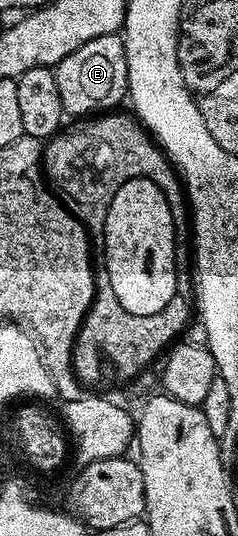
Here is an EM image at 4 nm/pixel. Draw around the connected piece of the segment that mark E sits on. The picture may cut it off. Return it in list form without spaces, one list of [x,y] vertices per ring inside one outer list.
[[[117,34],[91,38],[91,42],[79,46],[79,50],[67,54],[67,58],[60,60],[55,66],[55,71],[57,73],[57,81],[59,82],[59,98],[63,98],[65,115],[69,118],[73,118],[73,116],[81,116],[77,118],[89,118],[94,114],[108,113],[110,110],[116,109],[113,107],[121,99],[123,101],[126,99],[129,91],[129,67],[127,66],[127,58],[125,57],[125,41]]]

